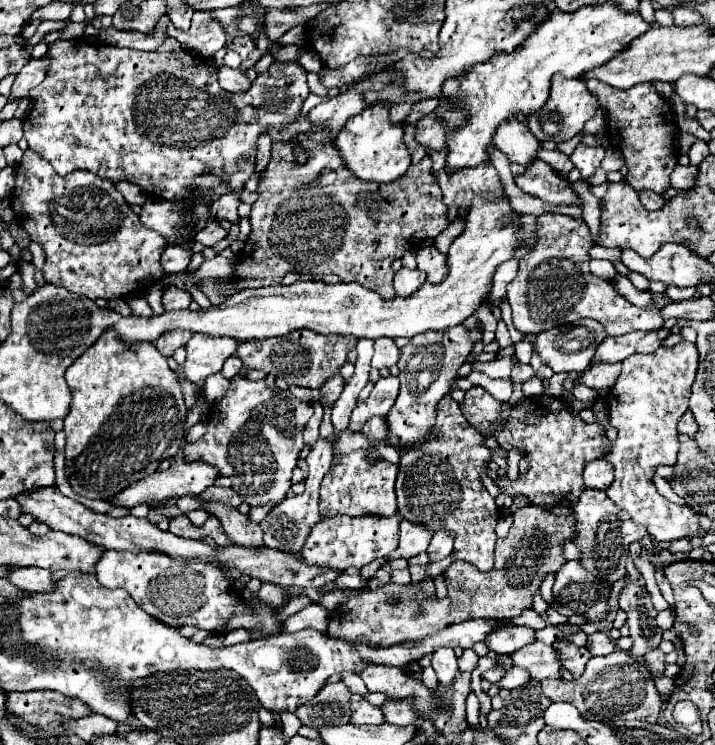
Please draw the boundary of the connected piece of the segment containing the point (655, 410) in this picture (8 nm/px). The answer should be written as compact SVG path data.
M686 340L672 348L658 348L658 352L652 352L650 356L630 356L630 360L622 362L622 372L606 398L608 426L618 430L616 440L608 440L608 452L604 454L614 468L614 482L606 494L614 504L628 512L636 524L646 526L656 542L690 538L698 532L698 516L692 508L668 502L658 494L652 482L658 466L676 464L676 422L688 410L696 368L698 350Z

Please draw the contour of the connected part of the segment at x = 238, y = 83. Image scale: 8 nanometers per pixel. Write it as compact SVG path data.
M222 66L222 68L218 70L218 82L220 82L220 86L222 86L226 92L232 92L232 94L234 94L234 92L244 92L244 90L248 90L248 86L250 86L246 74L244 74L240 68L232 70L232 68L226 68L226 66Z

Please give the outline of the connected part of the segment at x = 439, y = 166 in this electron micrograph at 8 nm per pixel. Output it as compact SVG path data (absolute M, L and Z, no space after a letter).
M446 150L430 152L430 156L432 170L444 194L444 204L470 204L470 200L474 196L482 196L482 192L502 192L500 178L492 166L464 168L462 172L448 176L444 168Z

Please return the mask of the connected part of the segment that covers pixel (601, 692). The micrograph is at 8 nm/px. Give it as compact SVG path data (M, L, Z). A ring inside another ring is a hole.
M616 650L608 656L592 658L578 680L572 682L542 680L540 688L550 700L570 702L582 712L582 716L590 720L602 720L602 722L608 720L656 722L662 708L662 698L658 698L658 690L654 686L652 676L636 658L632 658L624 650Z

